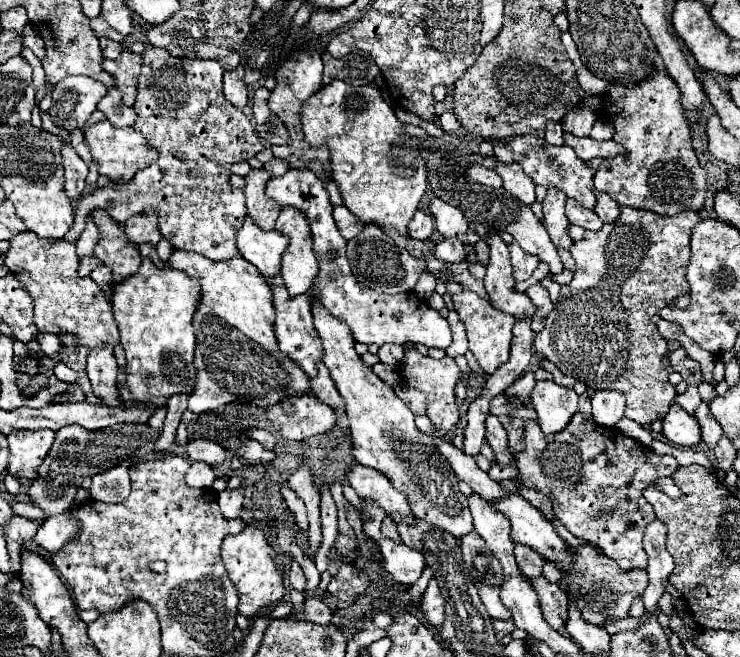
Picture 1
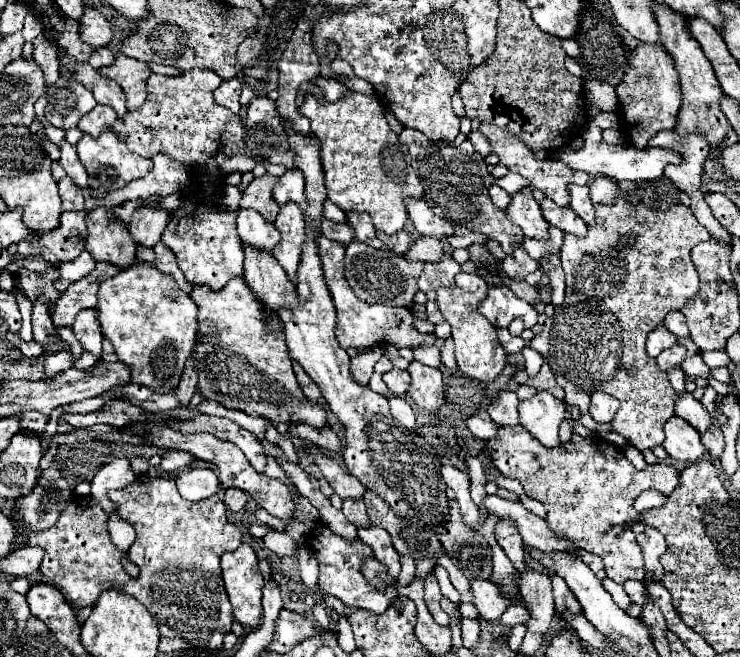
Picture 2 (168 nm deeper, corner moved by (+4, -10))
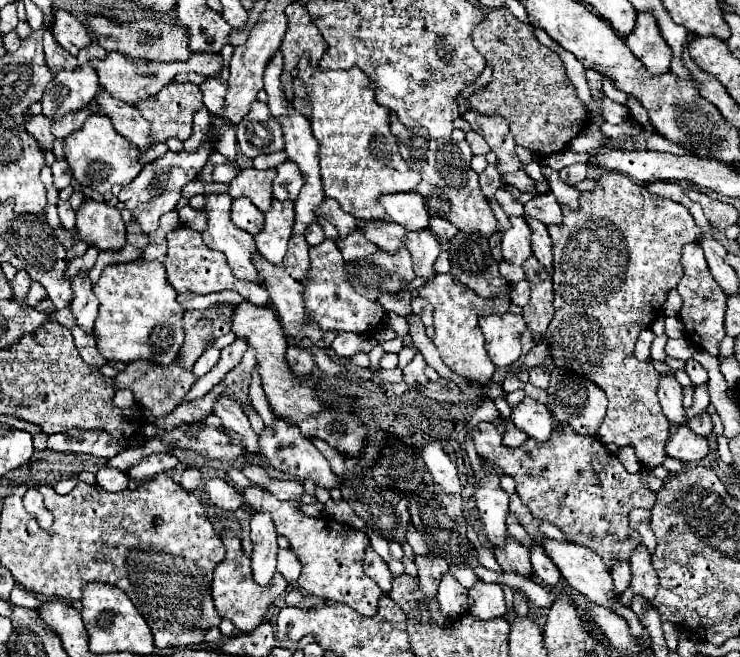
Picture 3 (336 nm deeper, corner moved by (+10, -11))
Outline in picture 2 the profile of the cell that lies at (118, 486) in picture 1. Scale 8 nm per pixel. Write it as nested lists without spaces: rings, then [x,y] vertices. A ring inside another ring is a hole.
[[[116,458],[110,464],[102,466],[96,476],[92,478],[92,498],[112,516],[114,514],[114,504],[108,498],[110,490],[120,490],[128,486],[134,480],[134,472],[130,468],[130,462],[126,458]]]

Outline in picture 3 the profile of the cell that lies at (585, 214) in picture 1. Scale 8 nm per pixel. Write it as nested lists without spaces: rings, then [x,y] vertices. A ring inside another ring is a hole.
[[[546,191],[544,195],[536,195],[532,197],[526,205],[524,205],[526,215],[538,219],[544,225],[558,225],[562,223],[562,207],[556,201],[556,197],[552,195],[552,191]]]

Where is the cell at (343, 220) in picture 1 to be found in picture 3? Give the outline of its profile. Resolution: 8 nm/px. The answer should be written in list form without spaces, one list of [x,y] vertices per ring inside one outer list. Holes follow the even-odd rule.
[[[318,223],[310,225],[310,229],[306,233],[306,241],[308,241],[308,245],[318,245],[318,243],[324,241],[324,231],[322,231],[322,227]]]

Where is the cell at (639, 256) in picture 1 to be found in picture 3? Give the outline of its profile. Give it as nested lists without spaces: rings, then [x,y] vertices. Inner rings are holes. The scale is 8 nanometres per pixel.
[[[610,173],[600,175],[598,187],[594,191],[584,191],[578,211],[562,207],[562,225],[550,225],[548,233],[552,237],[554,253],[554,317],[544,335],[550,349],[552,361],[558,369],[570,371],[580,379],[592,381],[608,395],[608,413],[598,429],[598,439],[602,443],[616,443],[618,447],[632,445],[636,457],[646,467],[662,465],[666,453],[664,443],[670,435],[670,423],[662,415],[658,403],[658,381],[660,373],[648,361],[638,361],[634,357],[634,345],[638,333],[654,323],[662,313],[662,305],[668,293],[678,287],[684,267],[680,265],[682,247],[686,243],[698,241],[698,225],[690,219],[684,205],[672,199],[654,195],[646,191],[644,185],[630,181],[624,175]]]

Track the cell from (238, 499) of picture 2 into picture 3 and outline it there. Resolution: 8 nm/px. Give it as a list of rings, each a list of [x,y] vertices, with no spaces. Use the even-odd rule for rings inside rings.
[[[210,479],[204,489],[206,489],[208,499],[210,499],[214,505],[222,507],[222,509],[236,511],[236,509],[244,503],[242,493],[240,493],[236,487],[232,487],[230,483],[226,483],[224,479]]]

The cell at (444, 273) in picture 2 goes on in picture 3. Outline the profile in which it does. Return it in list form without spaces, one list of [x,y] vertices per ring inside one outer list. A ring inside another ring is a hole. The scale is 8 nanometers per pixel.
[[[420,231],[420,233],[408,233],[408,243],[406,243],[410,255],[412,255],[412,267],[416,277],[428,279],[436,275],[434,263],[438,255],[442,253],[440,243],[430,231]]]

